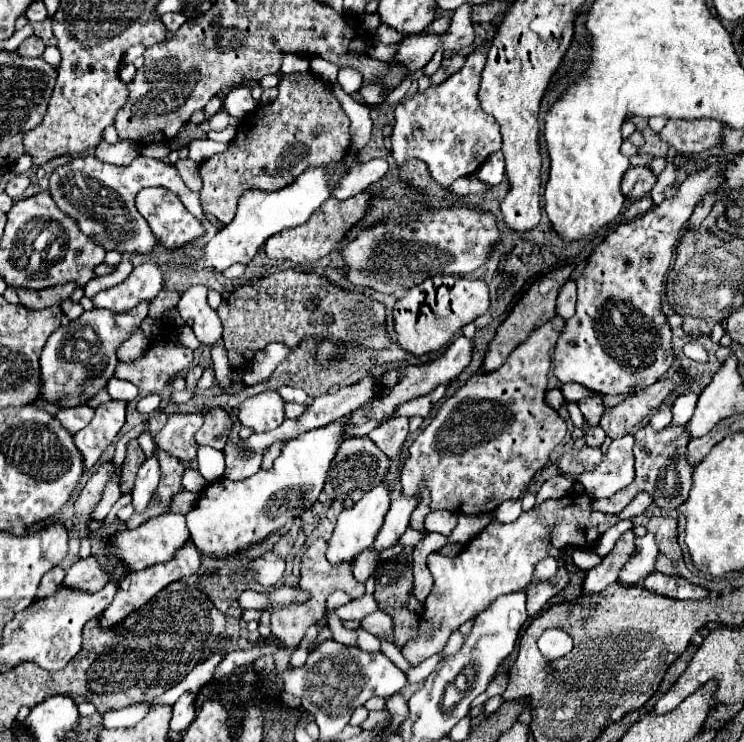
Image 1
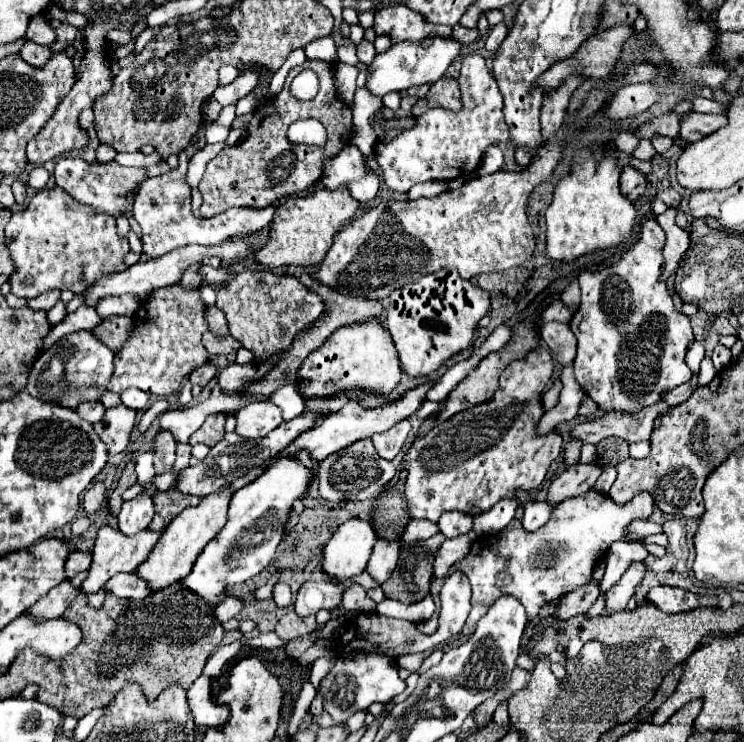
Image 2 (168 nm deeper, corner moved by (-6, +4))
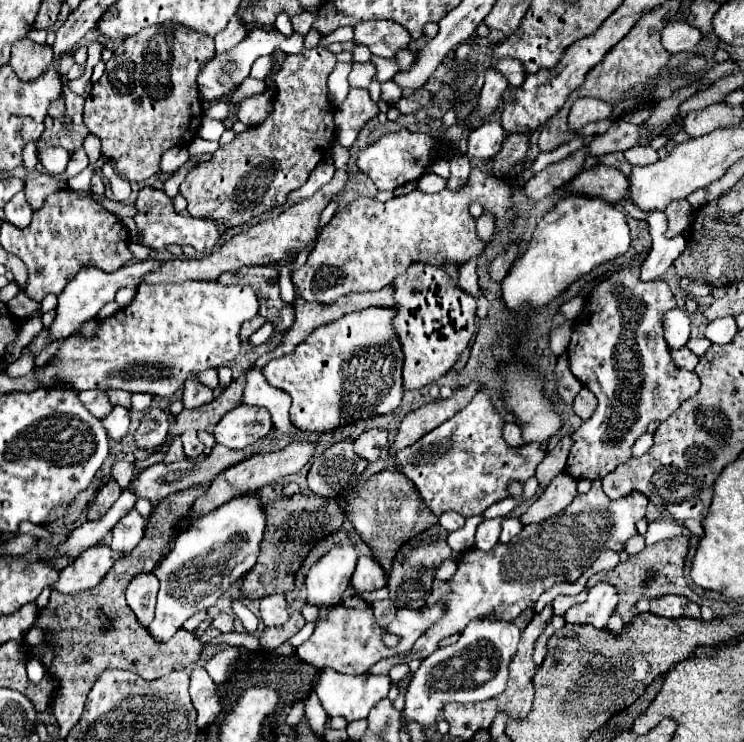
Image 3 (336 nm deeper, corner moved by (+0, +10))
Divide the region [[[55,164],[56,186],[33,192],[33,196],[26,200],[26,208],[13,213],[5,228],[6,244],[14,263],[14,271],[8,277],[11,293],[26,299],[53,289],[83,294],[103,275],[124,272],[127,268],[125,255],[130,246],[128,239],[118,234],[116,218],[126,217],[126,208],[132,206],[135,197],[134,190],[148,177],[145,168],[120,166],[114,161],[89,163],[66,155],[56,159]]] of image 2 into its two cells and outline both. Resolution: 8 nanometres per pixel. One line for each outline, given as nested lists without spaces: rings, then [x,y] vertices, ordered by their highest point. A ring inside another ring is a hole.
[[[66,155],[56,159],[55,164],[53,173],[55,184],[59,188],[82,205],[93,207],[93,210],[101,211],[102,214],[113,215],[115,219],[119,216],[126,217],[126,208],[132,206],[135,197],[134,190],[148,177],[145,168],[120,166],[114,161],[89,163],[82,158]]]
[[[58,185],[33,192],[26,204],[26,208],[12,214],[5,228],[6,244],[14,263],[14,271],[8,277],[12,294],[26,299],[53,289],[83,294],[91,283],[103,278],[103,275],[126,270],[125,255],[130,251],[130,246],[128,239],[118,234],[113,215],[102,214],[93,210],[93,207],[82,205]]]

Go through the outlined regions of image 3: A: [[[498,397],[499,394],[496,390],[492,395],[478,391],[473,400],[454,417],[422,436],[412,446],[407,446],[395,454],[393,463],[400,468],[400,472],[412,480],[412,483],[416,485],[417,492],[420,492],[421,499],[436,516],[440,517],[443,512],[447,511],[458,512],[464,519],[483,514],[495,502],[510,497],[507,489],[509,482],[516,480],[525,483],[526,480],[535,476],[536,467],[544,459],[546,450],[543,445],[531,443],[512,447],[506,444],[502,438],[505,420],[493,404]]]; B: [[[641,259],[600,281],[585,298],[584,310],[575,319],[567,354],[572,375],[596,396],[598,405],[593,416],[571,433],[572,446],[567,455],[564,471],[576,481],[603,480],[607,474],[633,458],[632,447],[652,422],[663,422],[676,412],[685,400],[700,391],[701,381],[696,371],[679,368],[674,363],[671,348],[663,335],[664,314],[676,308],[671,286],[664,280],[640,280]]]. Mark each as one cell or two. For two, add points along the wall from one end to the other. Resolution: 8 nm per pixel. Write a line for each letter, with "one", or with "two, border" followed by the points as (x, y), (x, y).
A: one
B: one

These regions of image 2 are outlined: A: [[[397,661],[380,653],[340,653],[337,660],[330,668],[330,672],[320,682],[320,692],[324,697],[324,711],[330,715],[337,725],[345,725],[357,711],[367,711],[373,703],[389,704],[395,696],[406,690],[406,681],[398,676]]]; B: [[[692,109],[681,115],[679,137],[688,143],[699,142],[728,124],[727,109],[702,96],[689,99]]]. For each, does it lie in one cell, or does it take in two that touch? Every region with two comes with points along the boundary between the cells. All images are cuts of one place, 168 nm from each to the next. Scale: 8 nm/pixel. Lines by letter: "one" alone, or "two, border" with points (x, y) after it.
A: one
B: two, border (691, 110), (712, 113), (720, 112), (724, 114)

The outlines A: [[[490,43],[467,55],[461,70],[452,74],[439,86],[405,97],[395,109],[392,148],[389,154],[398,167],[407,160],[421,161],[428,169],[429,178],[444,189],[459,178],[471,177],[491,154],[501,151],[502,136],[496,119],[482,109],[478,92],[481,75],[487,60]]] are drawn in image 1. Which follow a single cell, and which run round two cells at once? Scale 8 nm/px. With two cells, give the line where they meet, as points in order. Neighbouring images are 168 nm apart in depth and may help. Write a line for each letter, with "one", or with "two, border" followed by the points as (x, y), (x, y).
A: one

